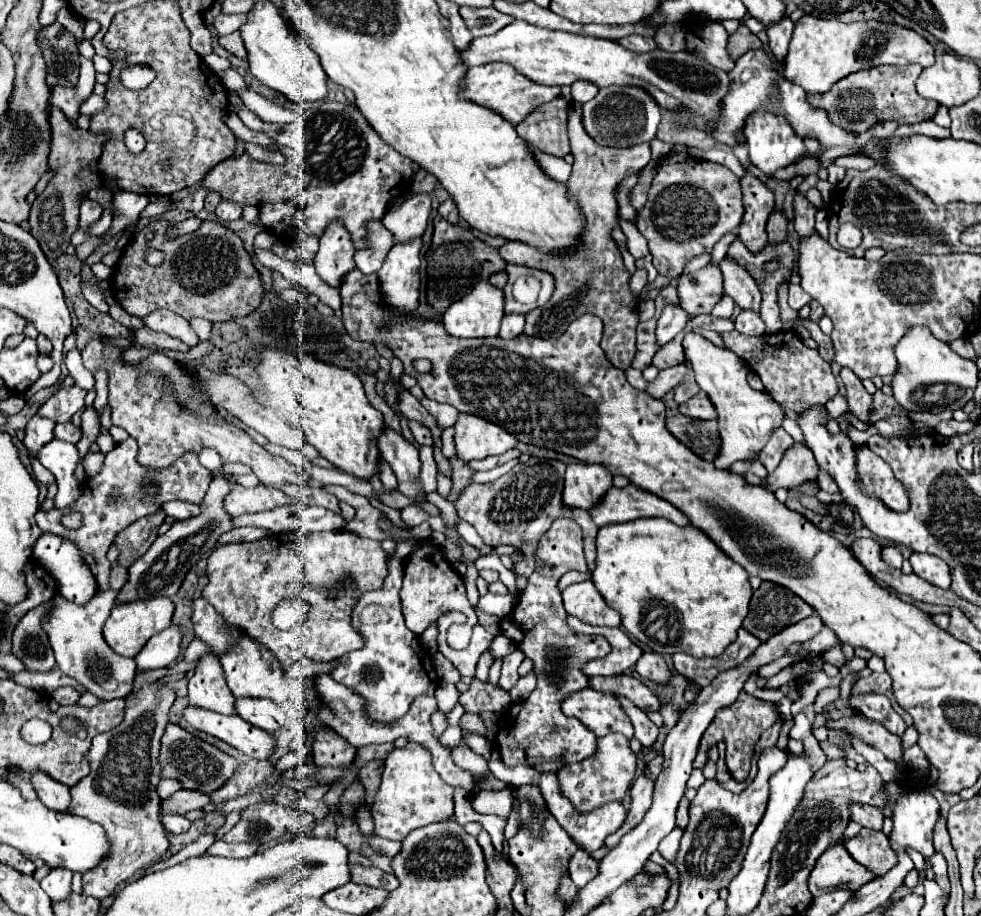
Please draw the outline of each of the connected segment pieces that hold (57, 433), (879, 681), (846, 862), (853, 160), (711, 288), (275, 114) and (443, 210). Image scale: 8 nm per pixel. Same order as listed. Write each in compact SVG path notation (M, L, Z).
M72 422L56 424L56 428L54 428L54 438L58 438L58 440L66 440L66 442L76 444L76 442L80 440L80 436L82 436L82 434L80 434L80 430L76 430Z
M870 674L870 676L864 676L860 678L854 688L852 688L852 696L866 696L866 694L884 694L890 698L894 710L904 718L904 722L910 726L912 724L912 718L910 714L906 714L906 710L902 710L902 706L898 706L894 694L892 694L892 680L890 680L890 674Z
M838 842L838 846L830 846L830 850L818 858L814 870L810 872L808 886L812 896L820 896L838 888L858 890L872 878L874 874L854 862L854 858L850 858L850 854L844 850L844 844Z
M840 156L832 164L842 168L856 168L856 170L868 170L870 166L874 166L874 162L866 156Z
M706 266L694 274L682 274L678 280L680 304L690 314L710 314L724 294L720 270Z
M240 90L238 94L240 94L244 106L250 112L254 112L262 122L274 122L276 124L276 122L292 122L292 120L296 120L294 112L290 112L284 106L274 104L272 100L264 98L264 96L260 96L260 94L252 92L252 90Z
M448 198L448 200L444 200L444 202L440 204L438 214L440 214L440 216L444 216L444 218L448 218L448 222L458 222L458 220L460 220L458 210L456 210L456 206L454 206L454 200L452 200L452 198Z

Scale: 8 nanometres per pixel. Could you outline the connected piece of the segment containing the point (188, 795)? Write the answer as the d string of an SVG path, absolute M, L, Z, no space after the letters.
M180 790L172 798L162 800L162 812L188 812L196 808L204 808L210 802L210 794L198 790Z

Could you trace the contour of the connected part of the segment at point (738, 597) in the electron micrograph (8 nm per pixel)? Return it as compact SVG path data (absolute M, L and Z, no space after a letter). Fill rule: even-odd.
M640 518L626 524L602 526L596 536L596 568L592 582L606 604L620 612L626 632L662 654L722 654L736 638L752 598L748 574L742 566L726 558L696 526L674 526L666 518ZM652 600L674 606L678 612L678 618L670 620L668 644L648 636L642 626Z

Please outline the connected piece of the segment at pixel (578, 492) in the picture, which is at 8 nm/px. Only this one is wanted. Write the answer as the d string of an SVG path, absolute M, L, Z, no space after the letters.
M576 462L566 468L564 504L570 508L592 508L612 486L612 474L602 464Z

